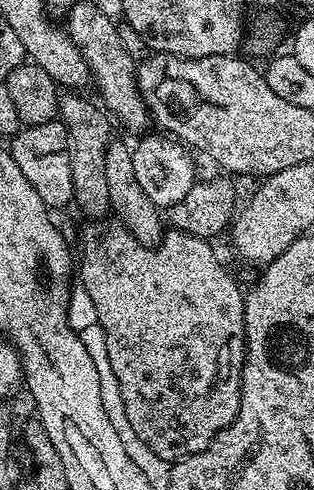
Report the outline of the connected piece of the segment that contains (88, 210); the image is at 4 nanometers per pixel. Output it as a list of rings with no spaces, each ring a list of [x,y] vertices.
[[[71,94],[68,98],[66,95],[59,103],[58,112],[58,117],[67,125],[67,155],[73,172],[73,206],[87,218],[108,217],[111,209],[109,187],[105,181],[105,152],[107,145],[113,141],[113,134],[111,134],[112,119],[109,117],[108,111],[98,101],[95,102],[90,102],[89,99],[82,98],[79,94]]]

